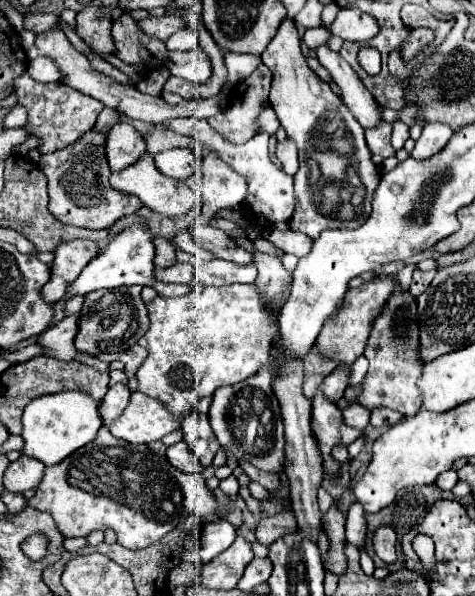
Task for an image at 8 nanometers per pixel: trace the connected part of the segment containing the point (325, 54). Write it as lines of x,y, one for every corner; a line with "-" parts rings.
328,45
318,47
316,53
318,53
318,61
330,71
334,83
340,87
342,101
352,111
356,121
364,129
378,127
382,123
382,113
378,111
378,103
374,101
370,91
362,85
358,75
350,69
350,65
346,65
346,61
342,61
338,53
330,51

